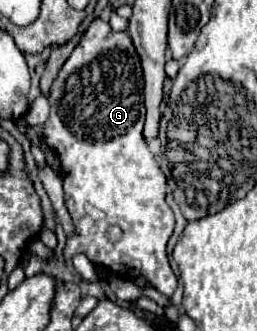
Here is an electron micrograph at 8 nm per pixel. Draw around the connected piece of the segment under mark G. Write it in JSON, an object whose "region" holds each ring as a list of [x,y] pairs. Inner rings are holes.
{"region":[[[95,18],[91,22],[91,26],[87,28],[87,32],[83,34],[81,42],[75,46],[73,54],[69,56],[69,60],[63,64],[63,68],[59,70],[57,74],[57,80],[53,82],[51,86],[51,94],[49,94],[49,106],[51,106],[51,114],[49,114],[49,120],[45,122],[43,126],[43,138],[45,142],[49,144],[49,148],[53,148],[61,160],[61,178],[63,178],[63,184],[65,184],[65,206],[71,214],[71,220],[73,220],[73,226],[75,226],[75,234],[67,236],[67,242],[65,242],[65,248],[63,248],[63,256],[65,260],[71,260],[73,256],[77,254],[85,254],[93,264],[99,264],[99,266],[107,266],[111,268],[115,274],[123,276],[123,278],[137,278],[137,276],[145,276],[161,294],[165,296],[173,296],[175,288],[177,288],[177,278],[173,274],[173,268],[169,264],[169,258],[167,258],[167,240],[171,238],[173,234],[173,228],[175,228],[175,220],[173,220],[173,212],[171,208],[167,206],[165,202],[165,174],[161,172],[159,164],[155,162],[151,150],[149,150],[149,144],[147,140],[143,138],[143,124],[145,124],[145,106],[143,106],[143,74],[141,74],[141,64],[139,64],[139,58],[137,58],[137,52],[131,44],[131,38],[125,34],[125,32],[113,32],[109,22],[101,20],[101,18]],[[111,226],[119,226],[123,230],[123,236],[117,240],[117,242],[111,242],[107,238],[107,230]]]}

